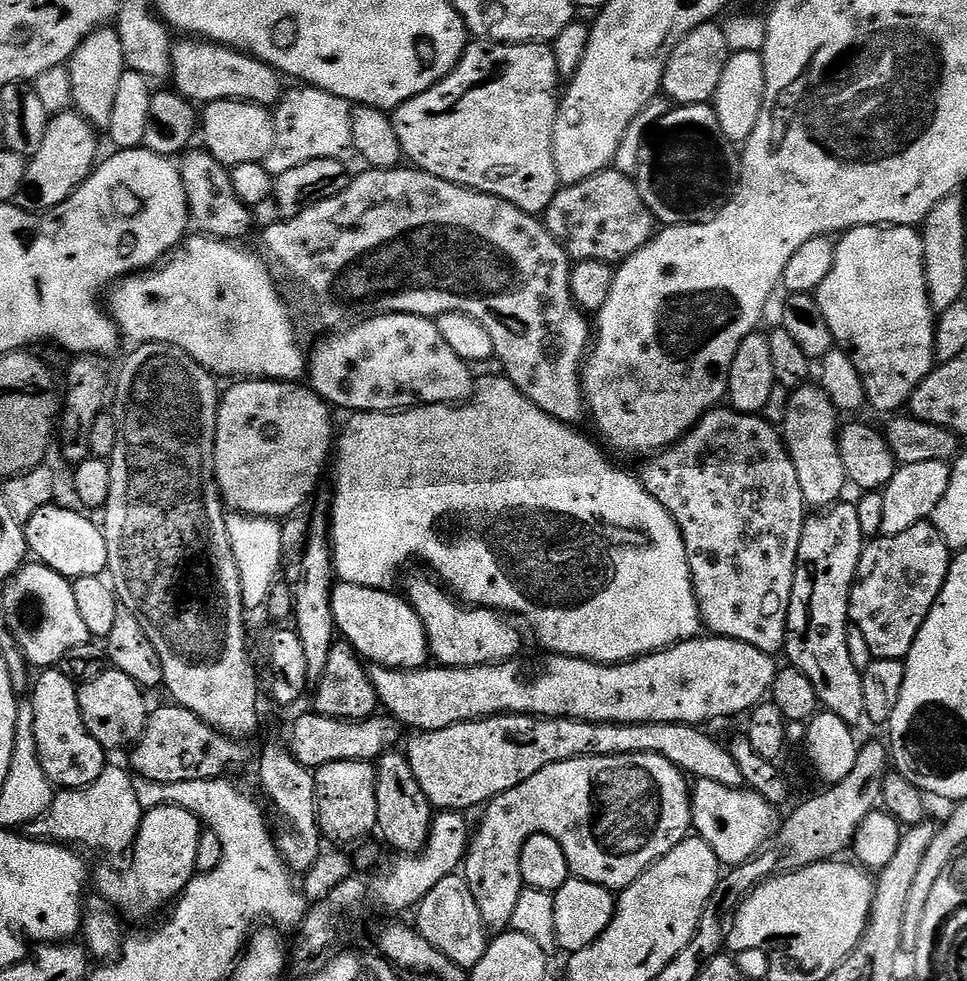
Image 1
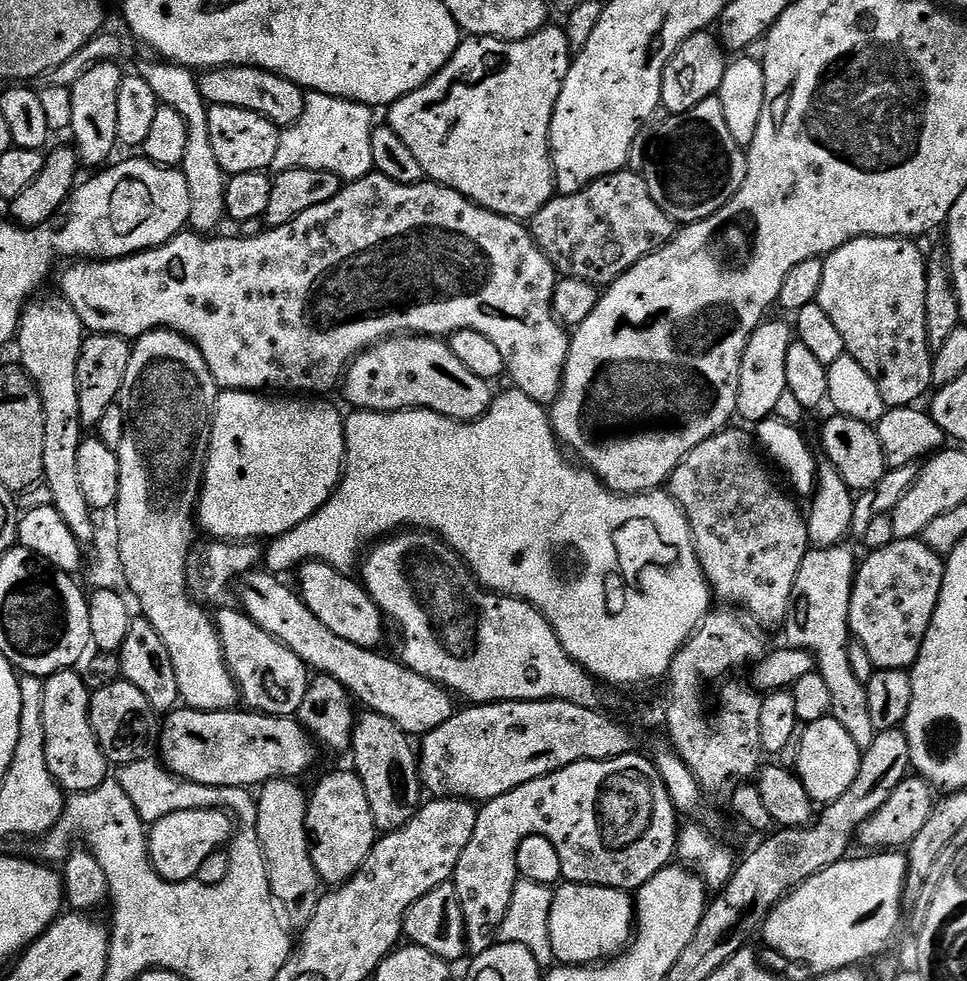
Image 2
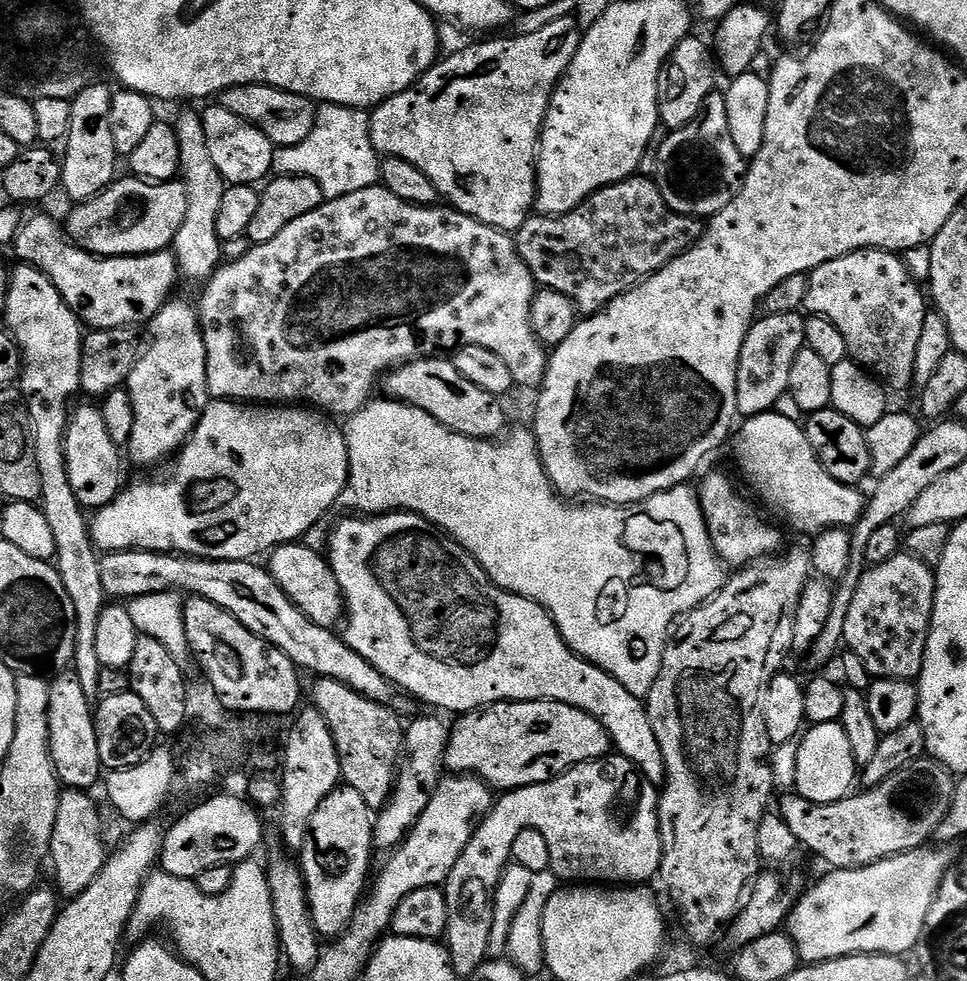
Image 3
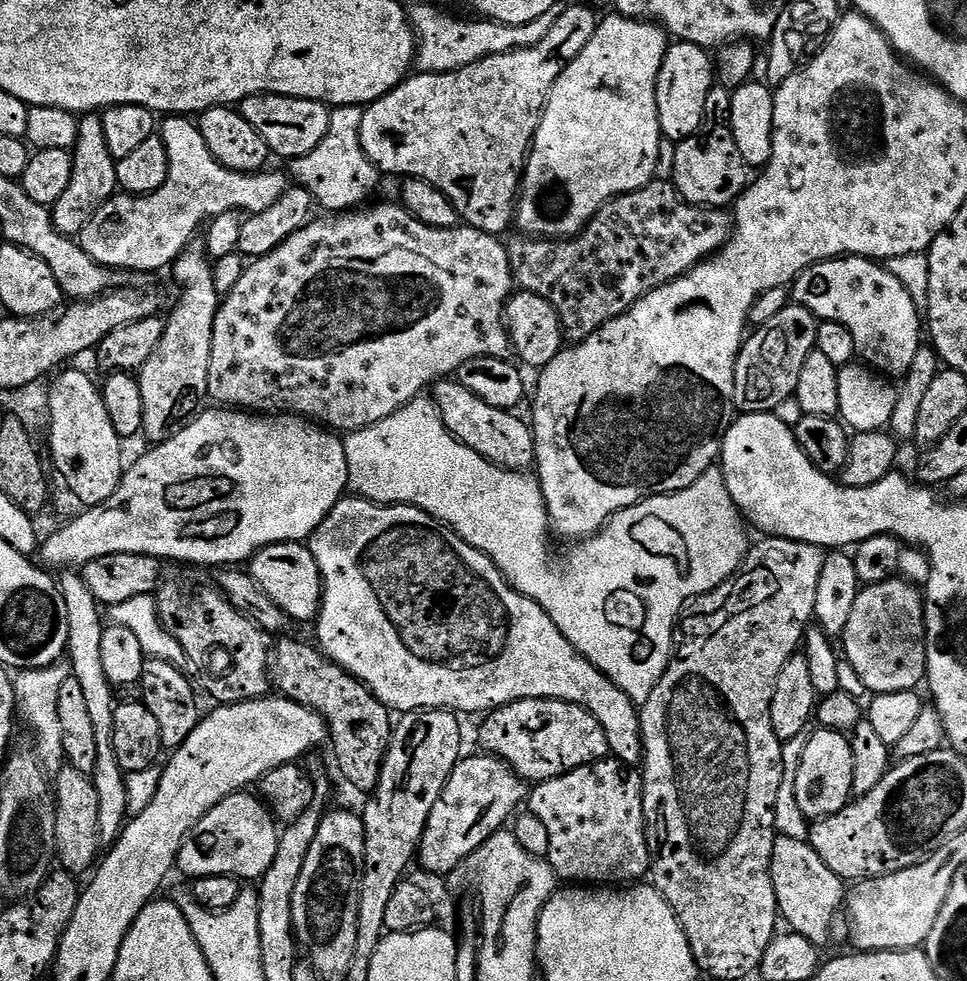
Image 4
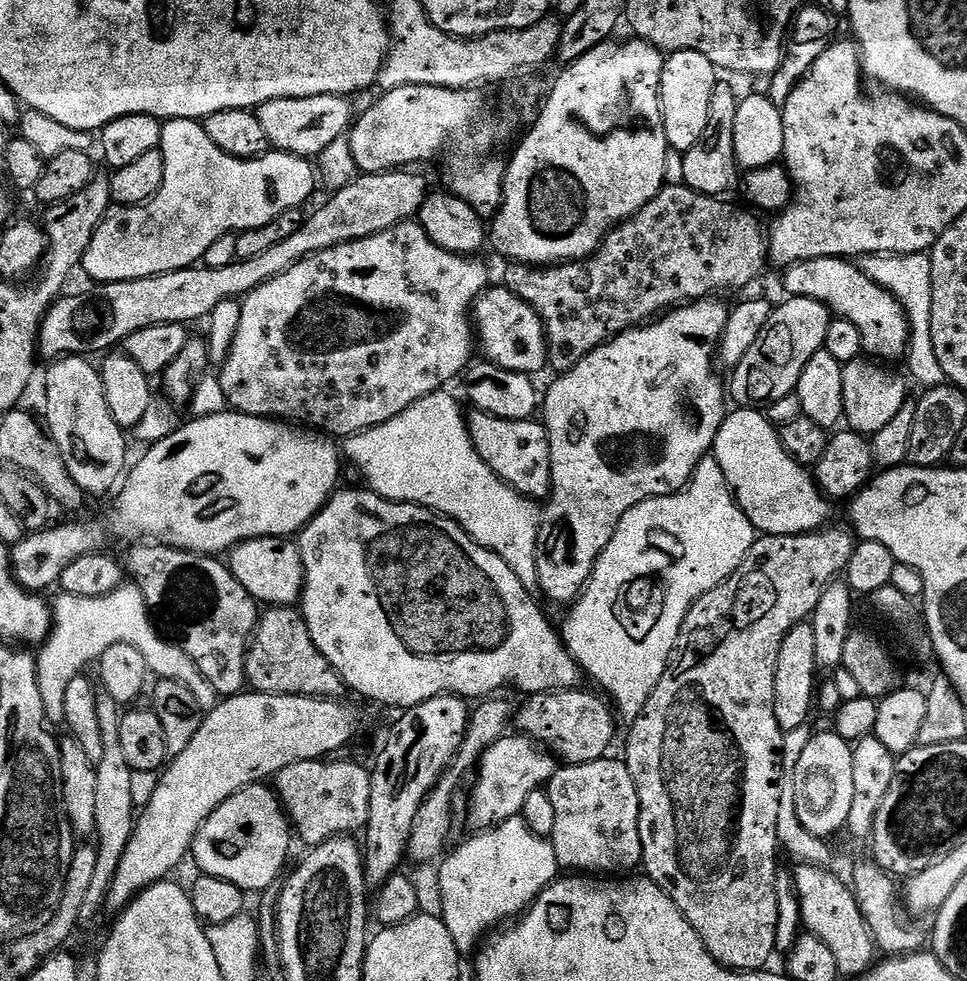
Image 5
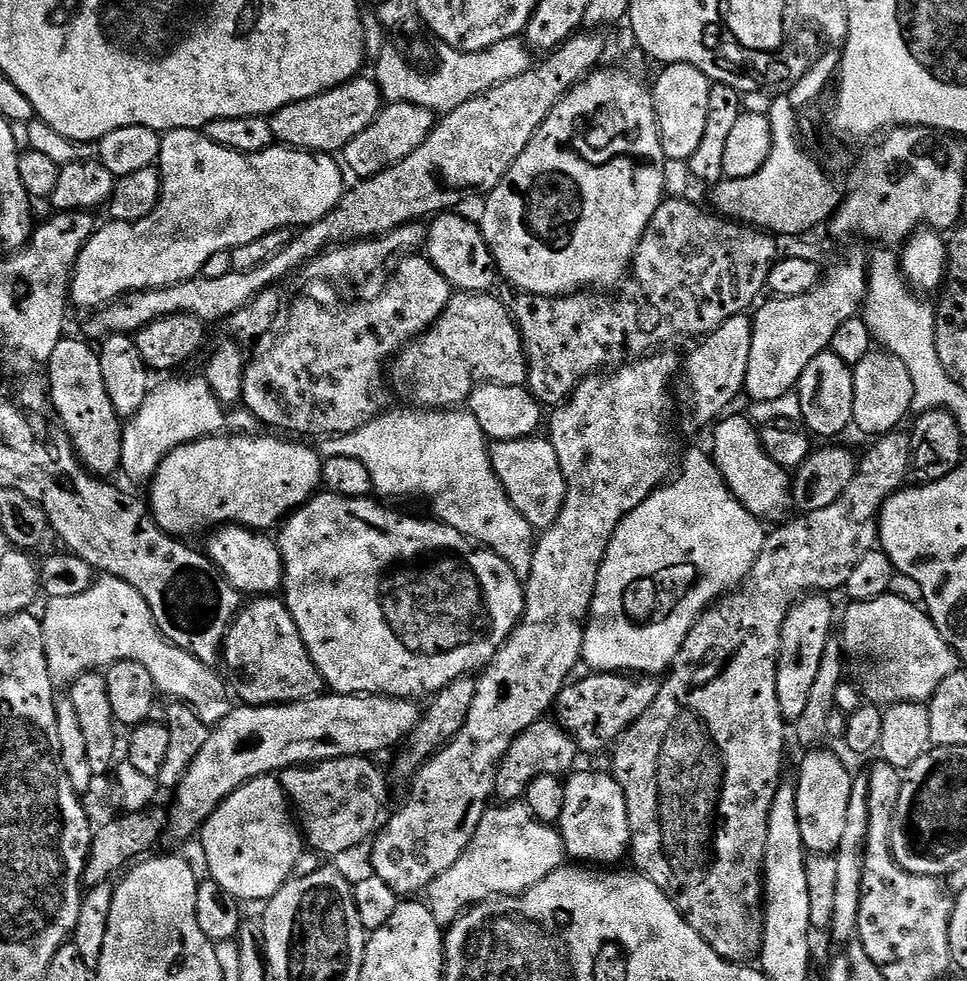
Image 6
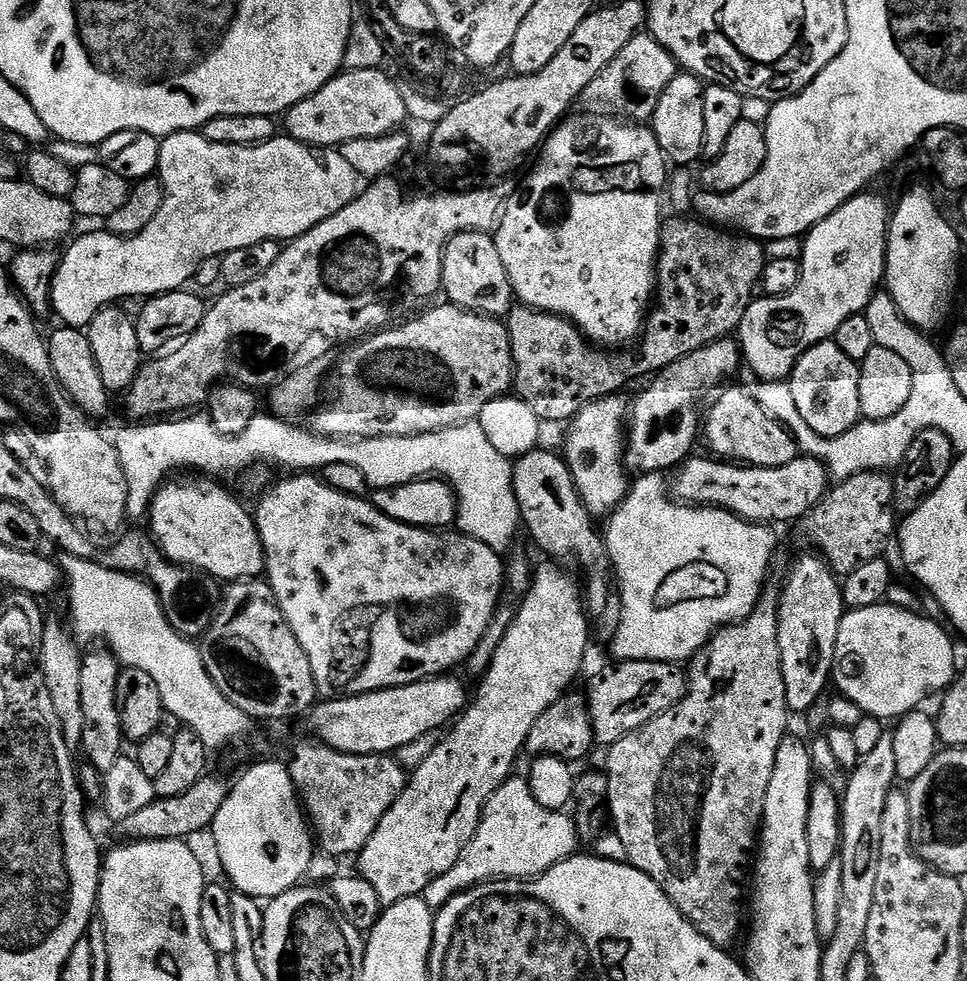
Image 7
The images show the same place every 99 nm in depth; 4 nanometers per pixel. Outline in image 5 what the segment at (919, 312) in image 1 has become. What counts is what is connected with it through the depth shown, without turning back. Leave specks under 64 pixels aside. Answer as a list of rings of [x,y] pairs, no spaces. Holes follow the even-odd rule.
[[[814,258],[806,262],[787,265],[783,269],[784,288],[792,298],[817,300],[827,306],[829,312],[846,322],[858,326],[862,334],[862,346],[869,357],[880,362],[905,359],[908,351],[908,319],[904,307],[878,282],[866,278],[862,270],[851,259]]]

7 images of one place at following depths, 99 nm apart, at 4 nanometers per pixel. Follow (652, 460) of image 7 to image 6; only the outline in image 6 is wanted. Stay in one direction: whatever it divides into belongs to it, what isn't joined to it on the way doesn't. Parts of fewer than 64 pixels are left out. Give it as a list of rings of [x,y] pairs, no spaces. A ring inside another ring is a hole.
[[[745,314],[722,322],[722,326],[703,337],[688,360],[686,356],[683,361],[682,376],[688,379],[688,388],[692,391],[692,400],[685,402],[684,413],[678,416],[686,431],[700,432],[707,424],[715,425],[731,409],[728,407],[742,396],[746,366],[750,366],[750,346],[754,342],[752,321],[753,317]]]

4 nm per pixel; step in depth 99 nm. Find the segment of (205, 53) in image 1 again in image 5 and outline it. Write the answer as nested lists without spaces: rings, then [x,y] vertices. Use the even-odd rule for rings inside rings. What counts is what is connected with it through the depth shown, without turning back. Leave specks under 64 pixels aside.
[[[311,96],[310,98],[278,98],[255,109],[258,123],[266,134],[269,145],[277,152],[289,152],[291,156],[319,158],[335,139],[343,137],[354,123],[352,102],[346,96]]]

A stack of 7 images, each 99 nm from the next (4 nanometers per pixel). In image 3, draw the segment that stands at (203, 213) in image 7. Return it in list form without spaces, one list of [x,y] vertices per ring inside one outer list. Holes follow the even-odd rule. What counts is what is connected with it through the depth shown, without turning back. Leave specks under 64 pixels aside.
[[[117,178],[104,189],[100,195],[84,204],[73,207],[72,217],[66,224],[66,232],[73,244],[79,244],[87,252],[98,256],[144,256],[148,252],[165,251],[175,241],[178,230],[182,226],[182,218],[186,218],[188,209],[188,191],[180,182],[149,182],[139,178]]]

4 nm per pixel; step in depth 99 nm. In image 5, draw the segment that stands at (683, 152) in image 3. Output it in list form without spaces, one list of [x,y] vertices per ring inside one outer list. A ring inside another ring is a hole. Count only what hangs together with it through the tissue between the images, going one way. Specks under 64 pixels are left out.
[[[718,82],[714,86],[714,94],[710,94],[710,114],[706,122],[706,130],[702,130],[702,138],[694,147],[683,153],[680,172],[683,183],[707,196],[727,197],[732,187],[737,187],[742,176],[742,169],[736,163],[734,154],[734,118],[738,115],[740,100],[730,85]]]

